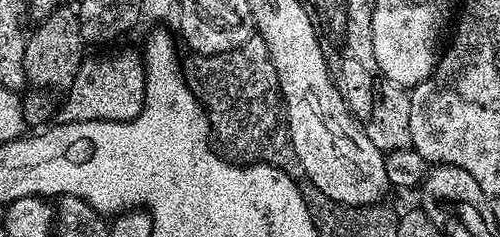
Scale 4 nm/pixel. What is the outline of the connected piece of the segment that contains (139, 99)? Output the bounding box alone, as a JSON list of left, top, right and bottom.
[55,47,145,123]

